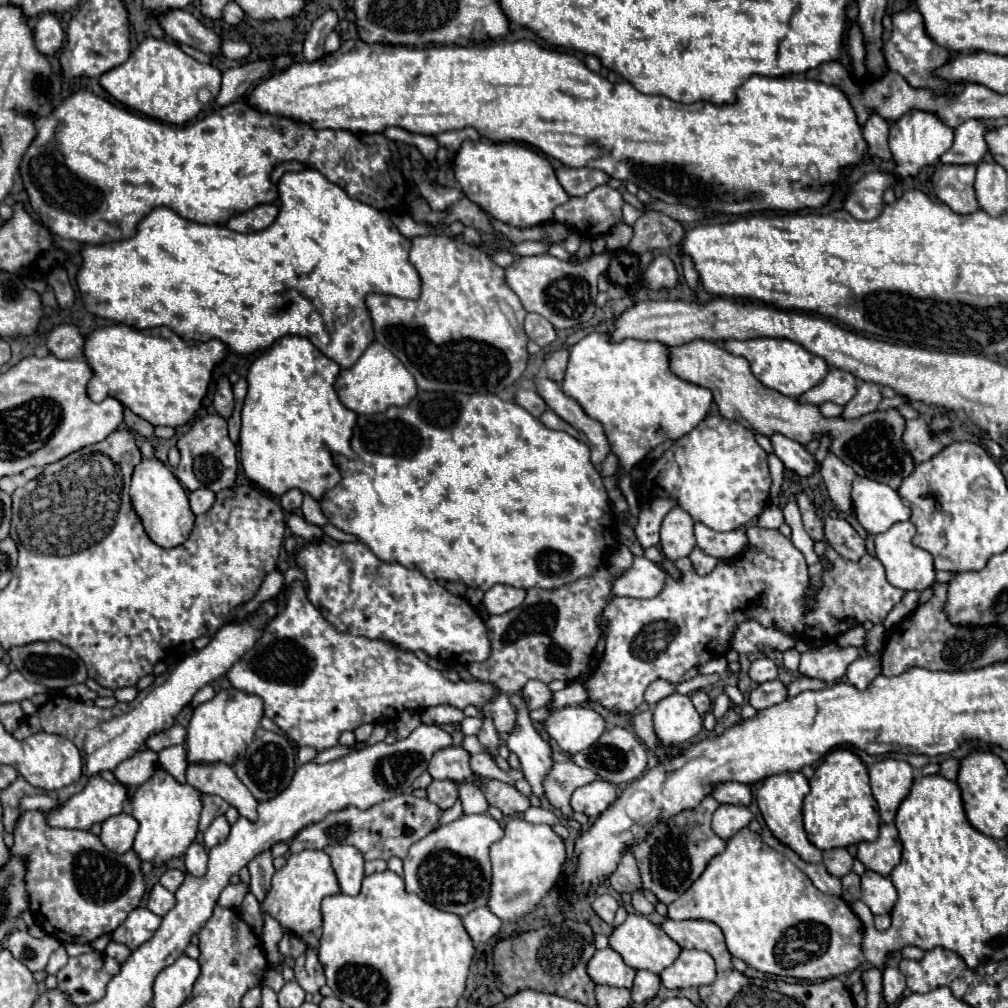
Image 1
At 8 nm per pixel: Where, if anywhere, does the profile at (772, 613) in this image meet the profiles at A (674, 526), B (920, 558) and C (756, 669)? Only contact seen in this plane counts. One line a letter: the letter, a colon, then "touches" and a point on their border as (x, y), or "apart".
A: touches (680, 557)
B: touches (885, 574)
C: apart

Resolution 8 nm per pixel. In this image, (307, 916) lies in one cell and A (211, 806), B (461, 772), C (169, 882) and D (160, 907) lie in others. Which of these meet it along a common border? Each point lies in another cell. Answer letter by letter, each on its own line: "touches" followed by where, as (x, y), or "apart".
A: apart
B: apart
C: apart
D: apart

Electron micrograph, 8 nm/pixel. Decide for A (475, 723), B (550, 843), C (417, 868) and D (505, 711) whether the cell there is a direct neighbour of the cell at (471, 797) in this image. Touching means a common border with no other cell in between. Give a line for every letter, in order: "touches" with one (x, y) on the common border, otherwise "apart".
A: apart
B: apart
C: touches (474, 813)
D: apart

